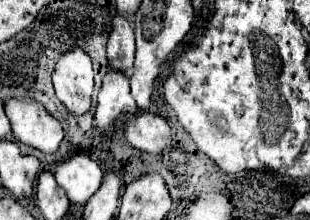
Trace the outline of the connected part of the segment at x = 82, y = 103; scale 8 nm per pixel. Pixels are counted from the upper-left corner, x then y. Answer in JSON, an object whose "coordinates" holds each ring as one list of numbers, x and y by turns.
{"coordinates":[[80,48,64,54,52,74,54,90,58,100,74,116,82,116,90,110,92,90,94,90,92,62]]}

